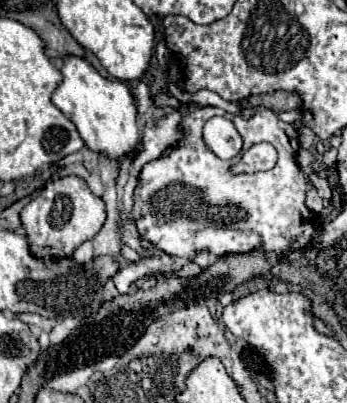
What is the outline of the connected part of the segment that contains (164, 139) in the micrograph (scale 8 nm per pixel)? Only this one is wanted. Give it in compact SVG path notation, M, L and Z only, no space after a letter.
M139 82L137 88L135 88L135 100L137 100L137 108L139 108L139 116L143 120L143 138L141 138L141 152L137 154L135 158L135 168L133 168L133 174L125 186L125 196L123 196L123 202L119 204L119 210L121 210L121 216L125 216L125 222L131 222L133 216L131 216L131 196L133 196L133 190L137 186L137 176L139 176L139 170L143 168L143 164L151 162L153 158L157 158L167 146L175 144L179 138L181 138L181 132L177 130L179 122L181 122L181 114L175 110L175 108L169 108L169 106L157 106L151 92L149 92L149 86L145 82Z

